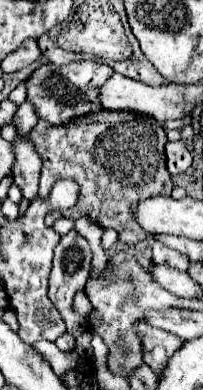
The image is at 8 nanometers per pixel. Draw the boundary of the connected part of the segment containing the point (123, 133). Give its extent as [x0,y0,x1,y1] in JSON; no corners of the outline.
[26,110,174,242]

